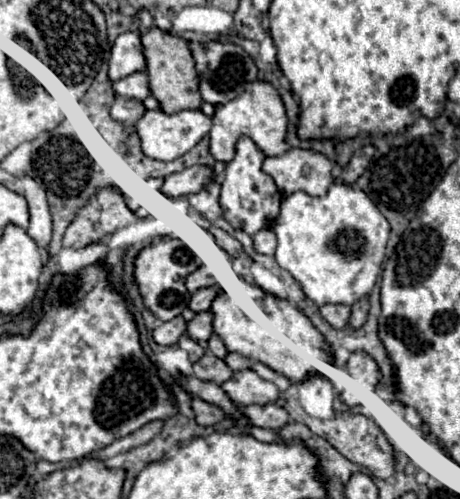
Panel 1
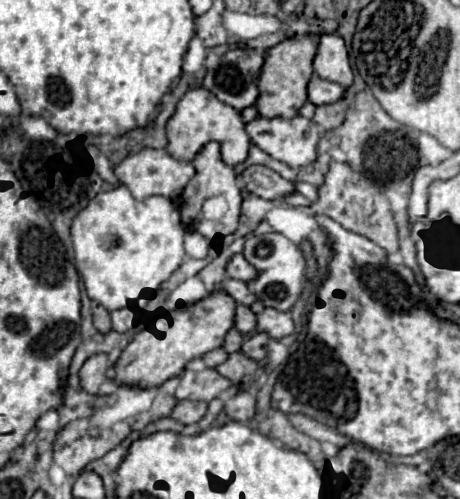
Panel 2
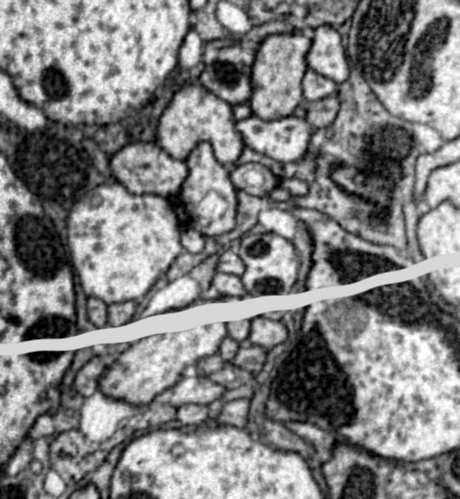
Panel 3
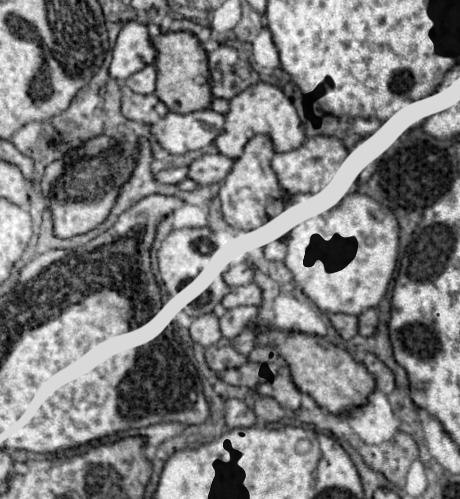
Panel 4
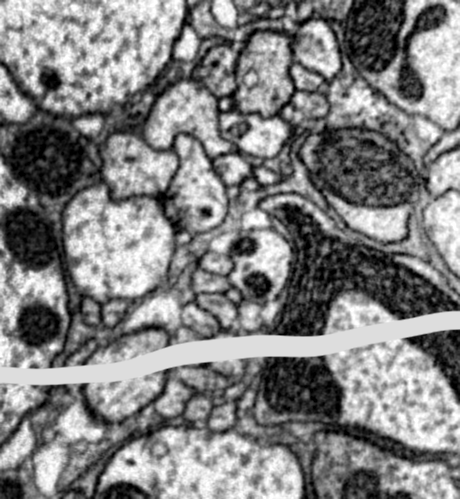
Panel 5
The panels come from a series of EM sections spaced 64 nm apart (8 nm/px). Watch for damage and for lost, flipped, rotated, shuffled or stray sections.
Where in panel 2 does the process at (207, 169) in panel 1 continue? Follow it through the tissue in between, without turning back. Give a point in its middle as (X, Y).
(261, 181)

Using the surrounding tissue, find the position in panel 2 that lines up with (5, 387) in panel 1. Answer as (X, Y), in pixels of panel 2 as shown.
(450, 382)

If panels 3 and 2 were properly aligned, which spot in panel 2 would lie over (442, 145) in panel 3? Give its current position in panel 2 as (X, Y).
(443, 154)

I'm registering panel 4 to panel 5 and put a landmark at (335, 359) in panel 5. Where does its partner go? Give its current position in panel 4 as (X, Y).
(130, 356)

